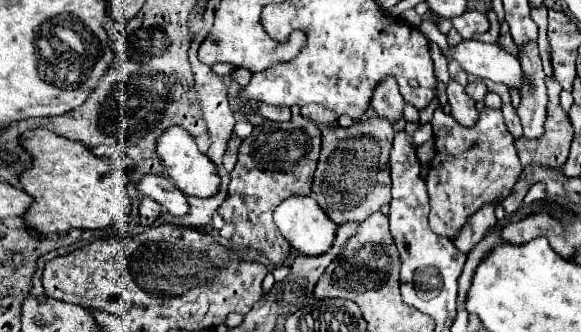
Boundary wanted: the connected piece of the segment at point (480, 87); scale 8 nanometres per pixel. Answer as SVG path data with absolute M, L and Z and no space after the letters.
M482 81L468 83L468 85L466 85L466 93L468 93L476 103L482 103L484 97L486 97L486 85L484 85Z

